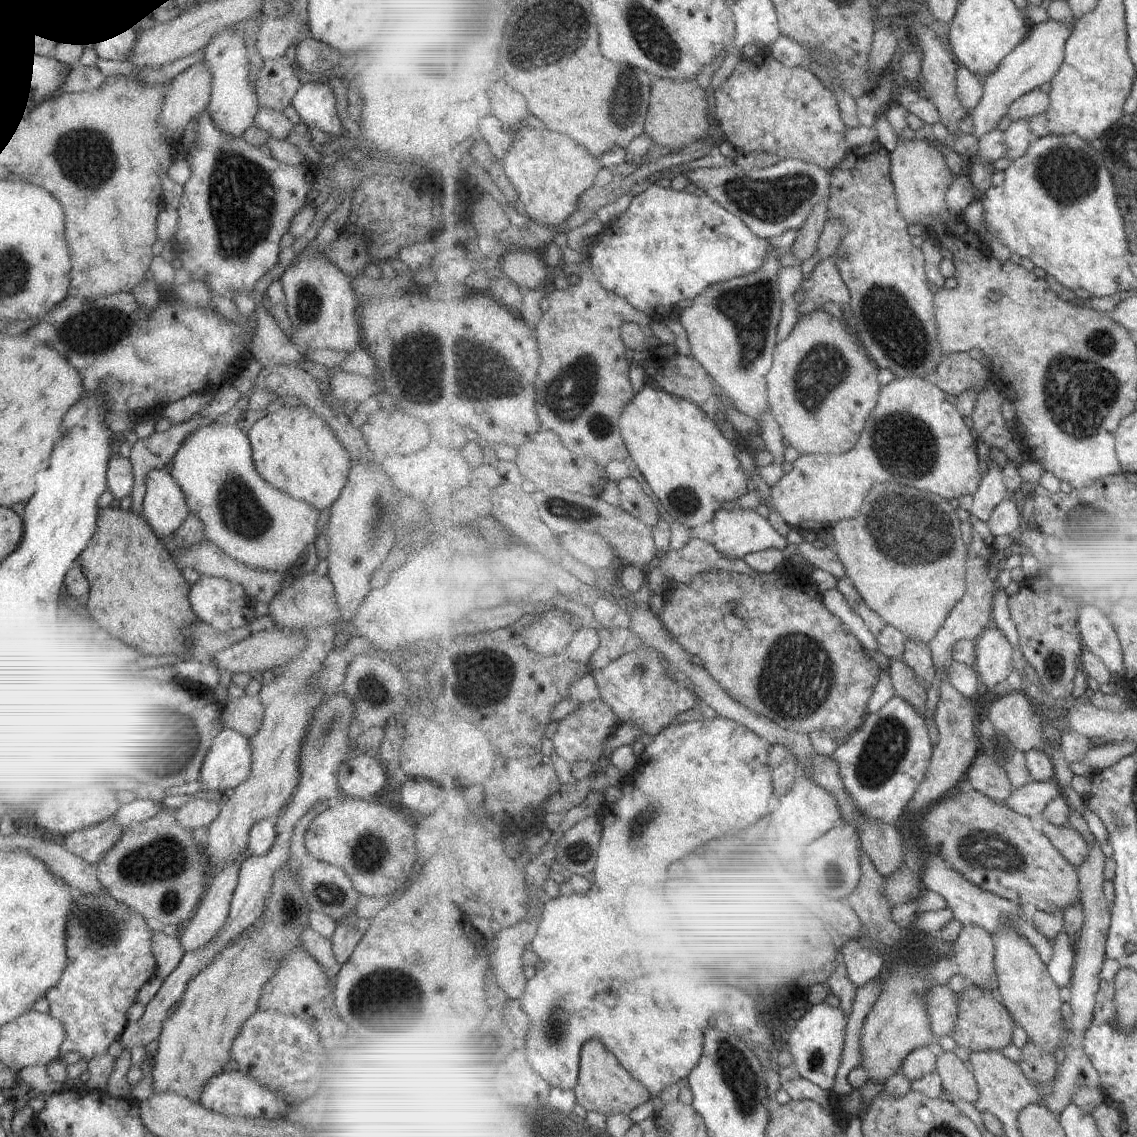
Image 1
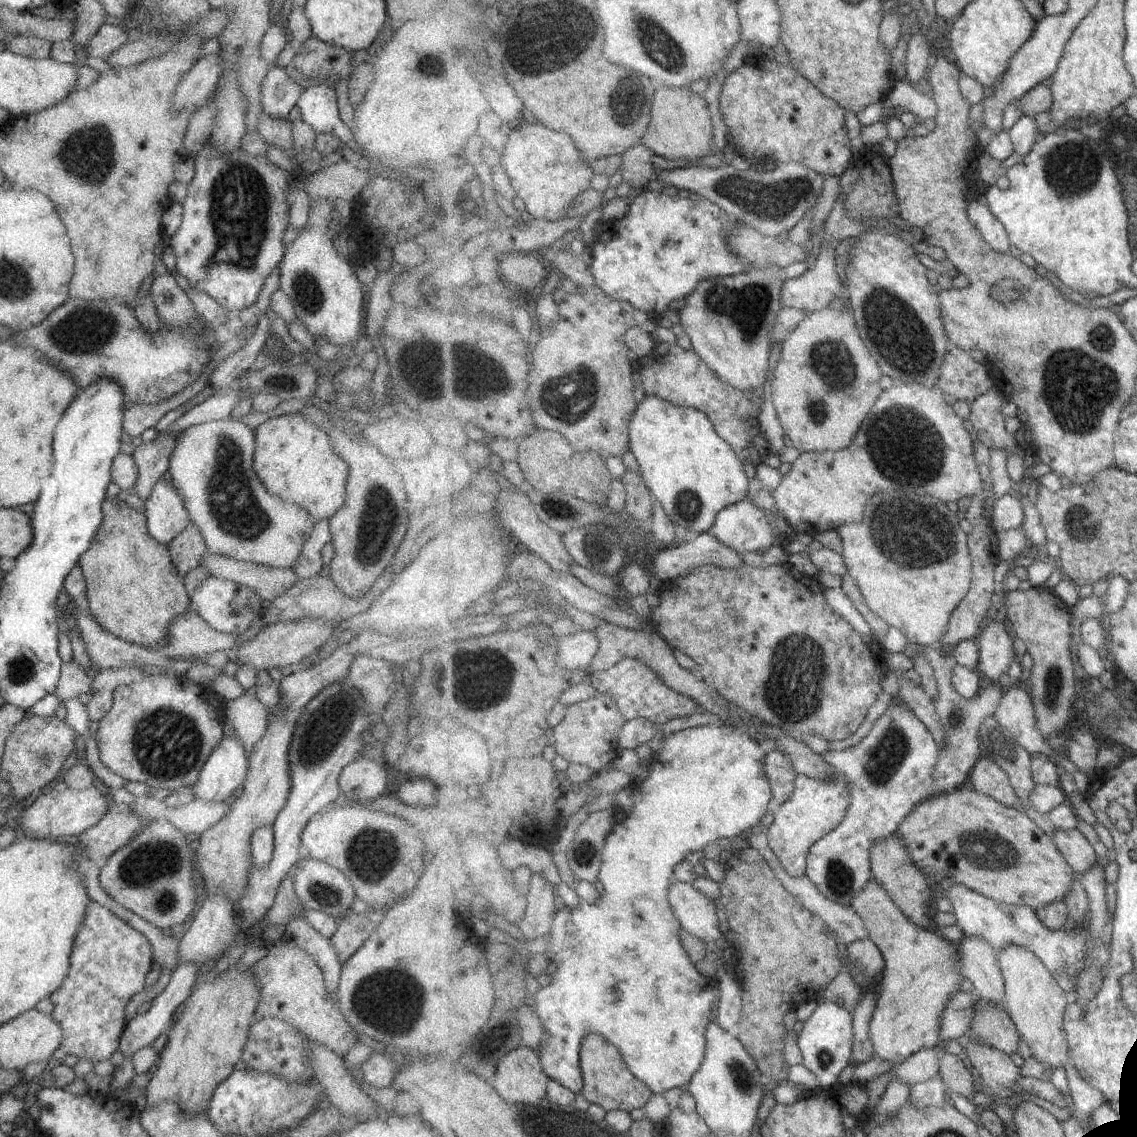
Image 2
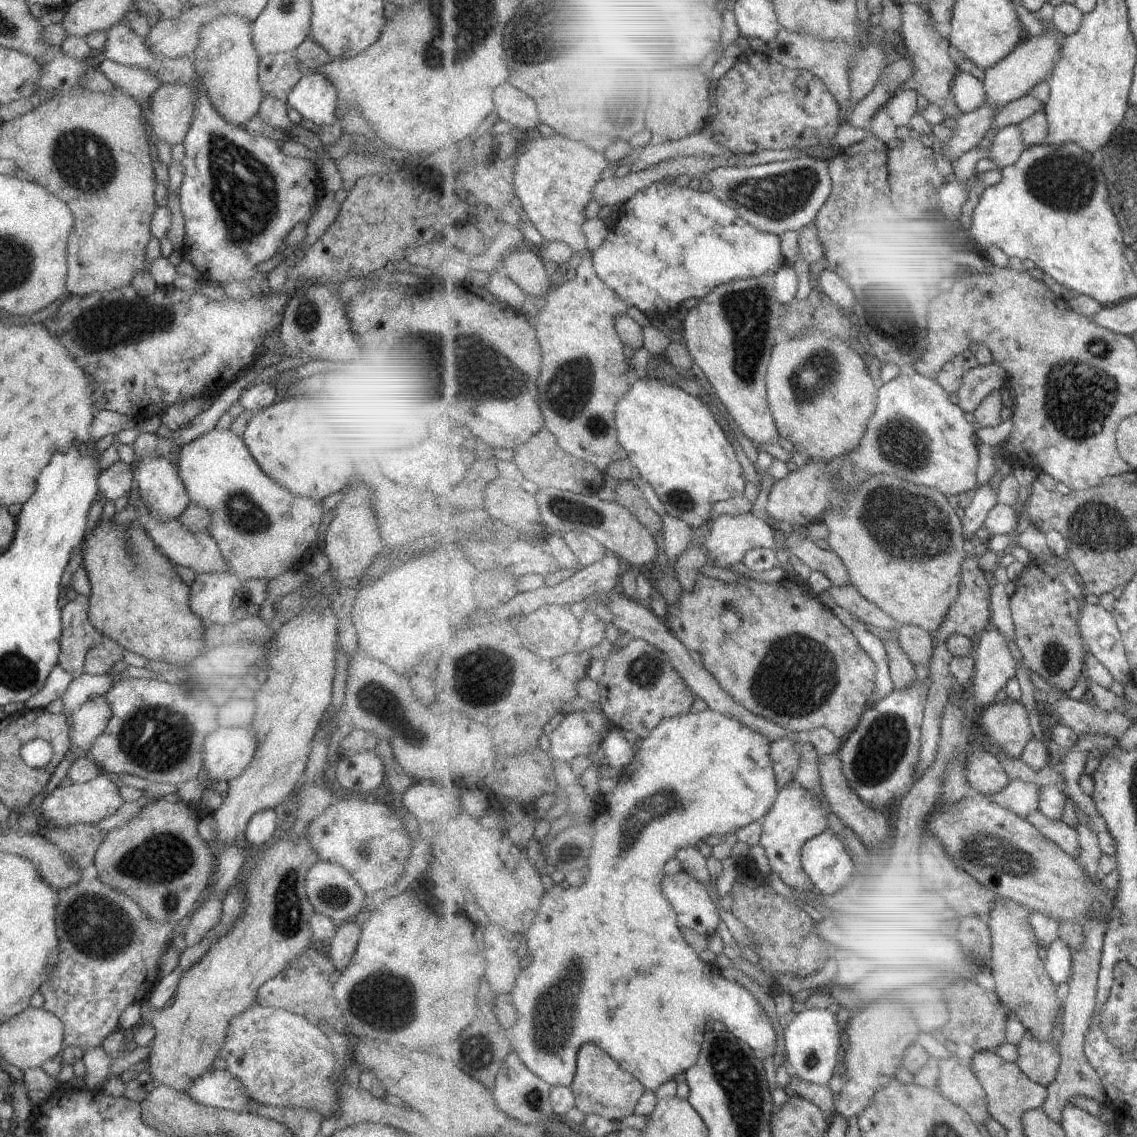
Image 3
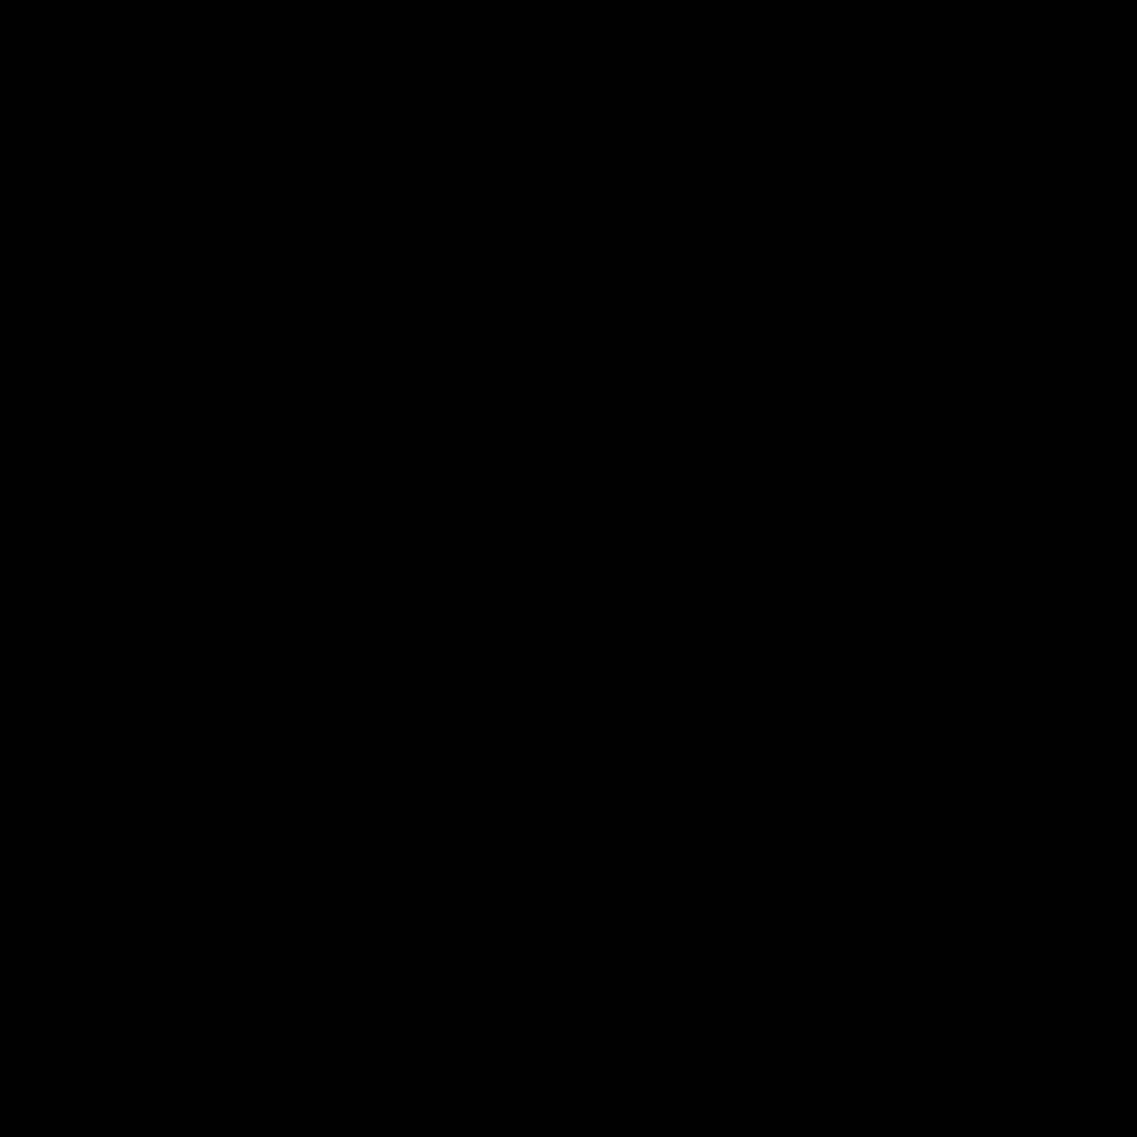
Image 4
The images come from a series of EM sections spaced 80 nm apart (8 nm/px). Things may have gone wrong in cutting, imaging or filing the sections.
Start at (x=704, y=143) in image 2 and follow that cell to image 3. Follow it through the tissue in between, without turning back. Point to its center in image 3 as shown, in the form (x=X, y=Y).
(x=680, y=98)

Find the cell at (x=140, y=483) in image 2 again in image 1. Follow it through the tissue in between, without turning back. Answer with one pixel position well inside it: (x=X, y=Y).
(x=148, y=454)

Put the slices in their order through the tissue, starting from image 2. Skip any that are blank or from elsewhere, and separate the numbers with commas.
2, 1, 3

